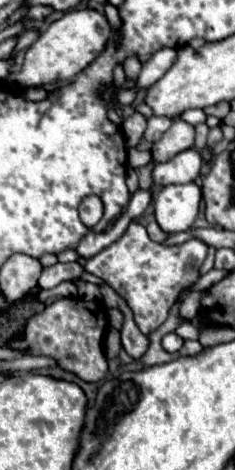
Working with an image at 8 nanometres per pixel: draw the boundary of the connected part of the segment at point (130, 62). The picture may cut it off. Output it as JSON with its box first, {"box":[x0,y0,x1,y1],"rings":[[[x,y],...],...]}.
{"box":[122,55,142,79],"rings":[[[130,55],[130,57],[126,57],[126,59],[124,59],[122,67],[124,67],[126,77],[128,77],[128,79],[134,79],[134,77],[138,77],[142,63],[140,63],[140,59],[138,59],[136,55]]]}

